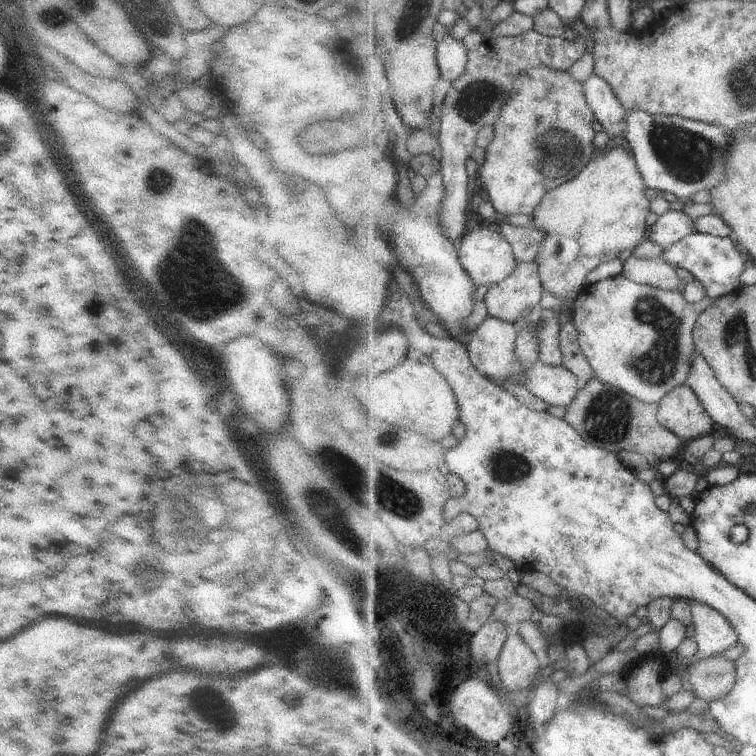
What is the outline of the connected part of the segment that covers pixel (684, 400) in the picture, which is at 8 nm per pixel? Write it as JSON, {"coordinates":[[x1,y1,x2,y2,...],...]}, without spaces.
{"coordinates":[[688,384,675,388,660,406,659,420,686,442,710,435,716,428,717,422,708,412,707,405]]}

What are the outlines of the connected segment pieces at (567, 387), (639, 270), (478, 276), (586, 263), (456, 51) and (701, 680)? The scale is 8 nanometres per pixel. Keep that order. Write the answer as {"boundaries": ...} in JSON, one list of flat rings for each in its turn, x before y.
{"boundaries":[[[542,362,528,370,527,377,524,386,550,405,570,407,582,390,579,376,563,364]],[[632,254,624,262,622,274,633,281,663,289,676,290,680,286,680,274,676,266,662,257,643,259]],[[482,226,463,238,459,257,478,286,506,280,519,265,512,244,502,232,488,226]],[[629,145,617,146,606,156,592,161,576,178,569,180,548,192,540,206,535,210,532,222,543,232,544,239,537,261,540,263,541,276,548,292,558,296,573,295,576,290,584,290,586,278,602,262,610,262,626,250,635,248,648,238,648,212,652,202,646,196,645,178,640,172,634,152]],[[449,35,439,44,439,63,442,76,446,80,454,82,459,79,469,65,469,54,466,44]],[[718,653,694,661,687,668,689,681,695,689,694,695,704,698,710,704,726,696,737,683,737,662,723,654]]]}

